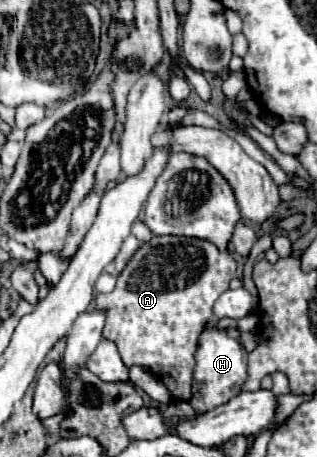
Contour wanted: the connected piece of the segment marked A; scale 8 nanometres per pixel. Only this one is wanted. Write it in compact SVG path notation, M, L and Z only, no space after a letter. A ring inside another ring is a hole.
M153 236L145 242L129 260L125 270L117 278L117 286L111 294L97 294L95 308L107 312L103 338L117 344L119 354L127 366L143 366L151 370L167 388L175 400L191 400L191 378L195 368L197 336L203 330L207 318L213 316L215 300L229 288L231 278L237 274L237 264L229 252L217 250L207 240L185 236Z

